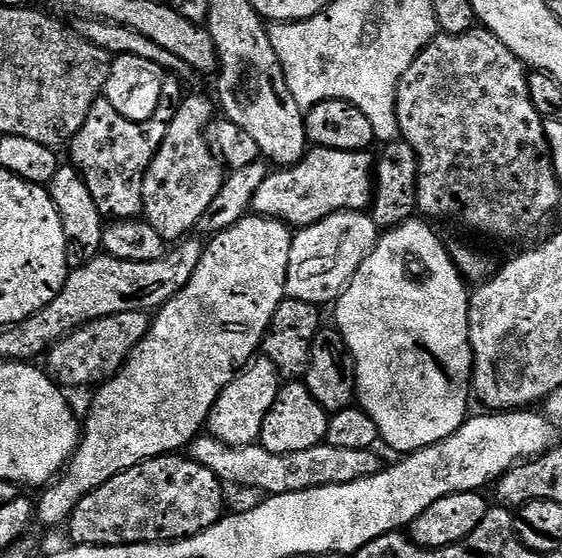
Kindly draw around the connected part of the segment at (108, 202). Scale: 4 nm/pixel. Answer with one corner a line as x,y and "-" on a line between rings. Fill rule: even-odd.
98,104
95,105
94,109
91,110
90,116
88,120
86,121
86,124
84,128
82,129
81,133
77,135
77,137
74,138
74,141
70,144
68,148
68,153
70,153
69,161
73,163
75,167
80,171
83,178
86,179
86,183
88,184
88,188
92,192
92,196
96,201
98,202
98,205
102,207
103,211
107,215
113,216
115,219
118,220
134,220
139,217
138,214
142,210
142,181
146,178
146,165
149,164
150,161
154,158
154,153
157,152
158,149
162,146
162,141
167,141
168,138
168,130
165,130
164,127
161,126
161,121
155,120
152,122
133,122
132,120
128,120
124,116
120,114
116,110
116,108
110,106
109,104

